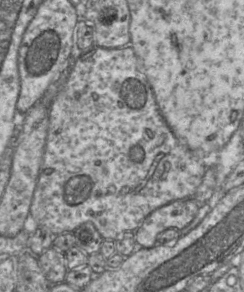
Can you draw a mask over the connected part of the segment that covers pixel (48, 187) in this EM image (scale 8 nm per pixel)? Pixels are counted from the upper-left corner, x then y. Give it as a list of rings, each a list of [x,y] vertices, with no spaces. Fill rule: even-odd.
[[[93,45],[81,52],[73,63],[70,74],[49,107],[49,123],[42,164],[33,193],[30,215],[38,226],[48,228],[54,235],[73,232],[79,225],[91,222],[103,239],[115,240],[126,231],[135,231],[155,209],[175,200],[192,198],[206,171],[203,155],[187,148],[171,131],[161,115],[152,87],[139,67],[138,57],[131,45],[121,48],[104,48]]]

